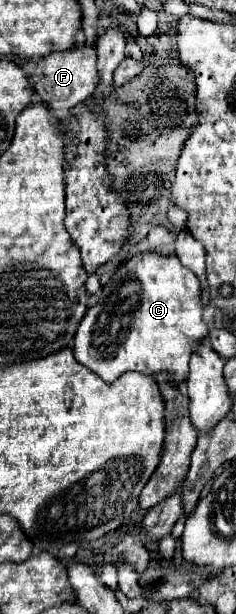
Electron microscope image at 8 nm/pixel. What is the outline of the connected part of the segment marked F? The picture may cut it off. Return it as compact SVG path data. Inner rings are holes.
M79 45L69 51L55 51L43 59L39 59L37 69L33 73L33 87L37 95L53 109L53 111L65 111L75 107L77 103L85 101L93 95L93 91L99 85L99 71L95 67L97 49L93 45Z

